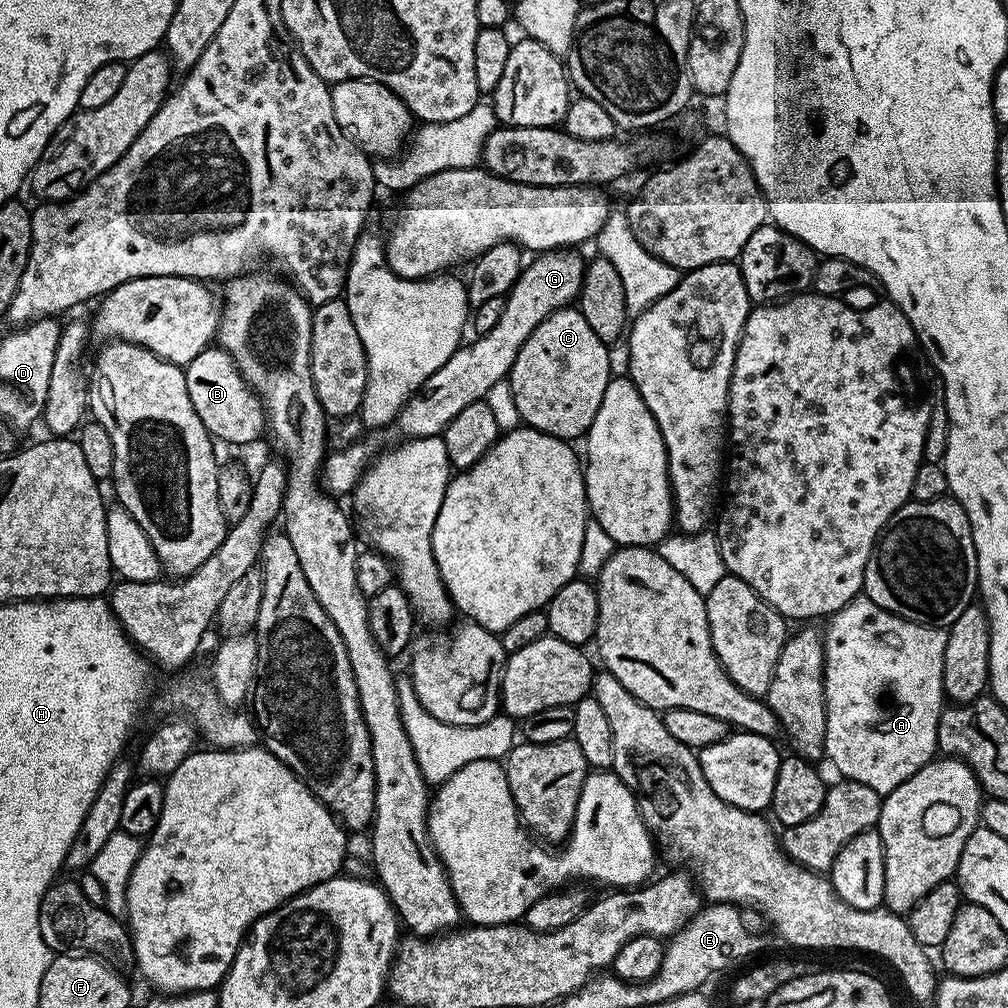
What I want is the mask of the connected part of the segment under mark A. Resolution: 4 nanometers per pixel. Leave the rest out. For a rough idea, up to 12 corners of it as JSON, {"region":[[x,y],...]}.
{"region":[[827,621],[824,755],[887,794],[937,755],[947,628]]}

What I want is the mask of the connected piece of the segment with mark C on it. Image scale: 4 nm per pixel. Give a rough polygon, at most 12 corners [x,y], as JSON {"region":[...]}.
{"region":[[579,307],[551,312],[510,373],[521,421],[590,430],[613,379]]}

